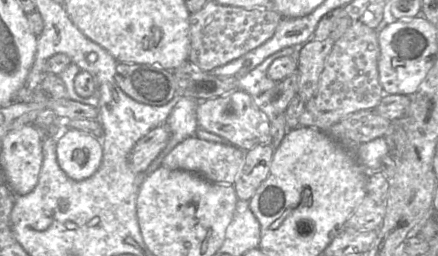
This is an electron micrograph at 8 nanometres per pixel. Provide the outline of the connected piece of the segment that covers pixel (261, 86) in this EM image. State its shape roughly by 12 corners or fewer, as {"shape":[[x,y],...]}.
{"shape":[[286,47],[238,77],[237,89],[257,97],[278,82],[267,76],[277,58],[291,56],[300,47]]}

